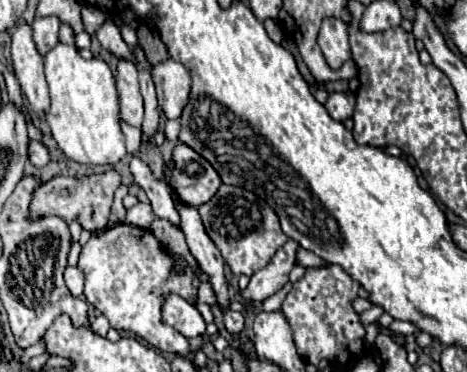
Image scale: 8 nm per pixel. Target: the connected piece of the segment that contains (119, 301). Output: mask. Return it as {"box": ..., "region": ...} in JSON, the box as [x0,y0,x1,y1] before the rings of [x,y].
{"box":[77,222,197,356],"region":[[[125,222],[93,234],[83,246],[77,266],[85,272],[83,294],[87,302],[109,320],[111,328],[137,336],[161,352],[173,352],[179,356],[189,354],[189,340],[163,322],[161,308],[167,294],[177,294],[195,304],[197,288],[193,286],[193,278],[197,266],[189,266],[179,254],[165,248],[151,230]]]}

